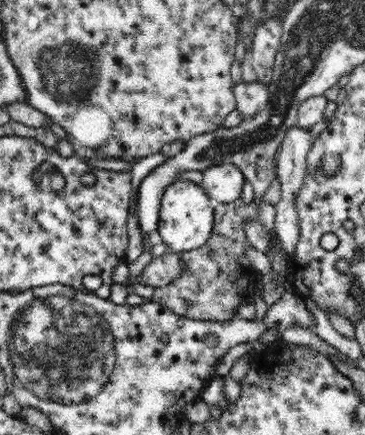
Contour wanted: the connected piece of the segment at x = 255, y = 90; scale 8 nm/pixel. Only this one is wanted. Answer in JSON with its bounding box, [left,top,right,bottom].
[233,82,268,119]

